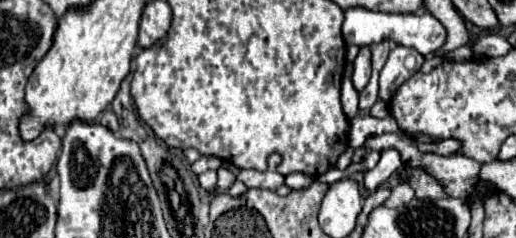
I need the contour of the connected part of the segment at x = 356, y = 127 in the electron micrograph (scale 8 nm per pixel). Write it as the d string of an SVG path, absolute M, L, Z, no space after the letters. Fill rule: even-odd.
M371 115L355 117L349 121L349 145L357 149L359 145L363 145L363 141L369 135L381 135L381 133L393 131L393 125L397 125L397 123L391 115L387 115L385 119L375 119Z

